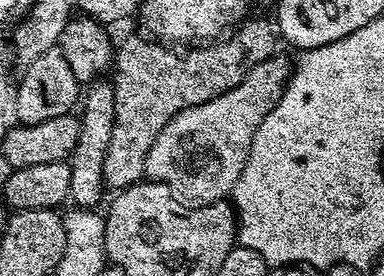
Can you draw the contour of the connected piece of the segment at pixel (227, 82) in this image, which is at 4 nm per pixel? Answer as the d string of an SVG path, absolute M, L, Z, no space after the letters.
M255 17L245 21L231 35L215 43L208 43L203 47L192 47L184 52L177 51L167 44L157 43L147 36L144 36L145 38L128 37L121 45L119 42L114 53L114 72L110 77L114 85L114 131L110 135L110 151L106 153L104 164L104 183L109 190L127 189L144 177L146 155L150 155L150 147L154 147L154 139L158 139L162 127L166 127L166 123L170 123L174 115L195 105L202 105L238 87L238 83L246 79L246 75L255 65L277 52L278 33L273 22L269 18L267 21L264 17Z

